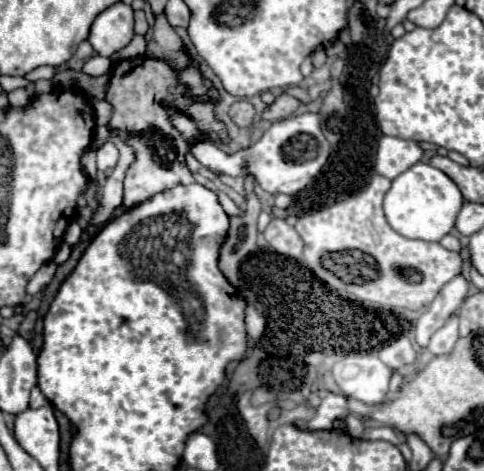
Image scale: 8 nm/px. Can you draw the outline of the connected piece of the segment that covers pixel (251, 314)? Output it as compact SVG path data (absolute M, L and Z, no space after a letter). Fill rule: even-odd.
M248 305L248 309L246 309L246 331L248 331L248 335L252 339L260 339L264 333L264 327L266 327L264 317L252 305Z

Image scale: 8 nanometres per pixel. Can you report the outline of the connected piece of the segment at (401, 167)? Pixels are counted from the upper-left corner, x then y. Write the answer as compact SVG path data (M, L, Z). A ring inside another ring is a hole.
M384 135L378 143L374 171L392 181L394 177L398 177L398 173L404 173L406 169L410 169L410 165L416 165L418 161L422 161L422 157L424 157L424 151L416 141Z

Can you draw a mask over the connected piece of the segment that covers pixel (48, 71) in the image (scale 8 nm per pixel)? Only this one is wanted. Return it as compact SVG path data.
M38 67L38 69L34 69L30 75L26 75L26 79L30 79L30 81L54 79L54 75L56 75L56 69L52 69L52 67Z

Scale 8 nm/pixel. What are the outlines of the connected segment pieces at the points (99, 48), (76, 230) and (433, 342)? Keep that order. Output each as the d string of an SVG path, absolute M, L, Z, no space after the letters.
M114 3L104 9L92 23L88 41L102 57L122 51L134 37L134 11L126 3Z
M76 221L70 223L68 229L66 229L66 233L64 233L64 241L70 243L70 245L76 245L80 241L80 237L82 237L82 227Z
M452 315L448 323L432 335L428 349L432 355L446 355L450 353L450 349L454 349L456 341L458 341L458 317Z

